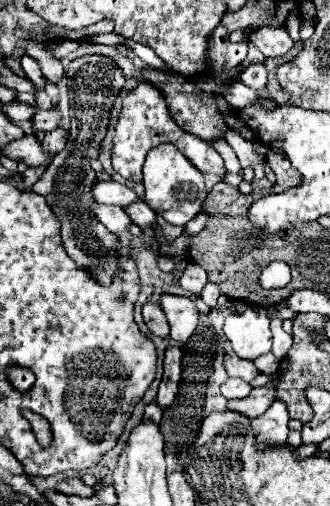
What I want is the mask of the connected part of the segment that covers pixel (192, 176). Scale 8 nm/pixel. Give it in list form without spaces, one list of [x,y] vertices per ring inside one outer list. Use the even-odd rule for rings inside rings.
[[[161,143],[149,151],[143,165],[143,185],[145,203],[171,225],[187,225],[203,209],[203,201],[207,197],[203,173],[197,171],[197,167],[193,167],[171,143]]]

